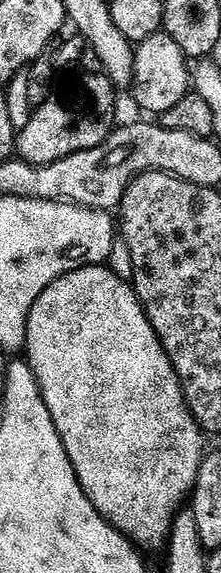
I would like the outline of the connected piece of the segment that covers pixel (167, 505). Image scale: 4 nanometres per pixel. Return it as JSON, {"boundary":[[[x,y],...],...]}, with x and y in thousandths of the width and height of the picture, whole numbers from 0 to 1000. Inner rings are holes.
{"boundary":[[[498,464],[348,468],[253,485],[253,492],[235,492],[235,499],[217,499],[217,506],[199,506],[199,513],[181,513],[181,520],[163,520],[163,527],[127,548],[109,627],[136,644],[154,647],[154,658],[190,682],[190,698],[217,712],[217,723],[235,726],[235,736],[290,771],[290,785],[326,806],[344,834],[362,841],[380,862],[416,876],[416,883],[434,883],[443,895],[629,958],[715,956],[729,949],[738,955],[778,927],[796,895],[810,892],[801,887],[819,883],[824,871],[837,866],[846,871],[878,857],[878,843],[923,794],[923,784],[914,784],[923,756],[896,745],[878,724],[842,707],[796,646],[778,639],[760,618],[738,611],[706,576],[688,576],[661,545],[643,539],[643,529],[624,525],[624,515],[611,513],[602,501],[575,490],[566,496],[498,469]]]}

